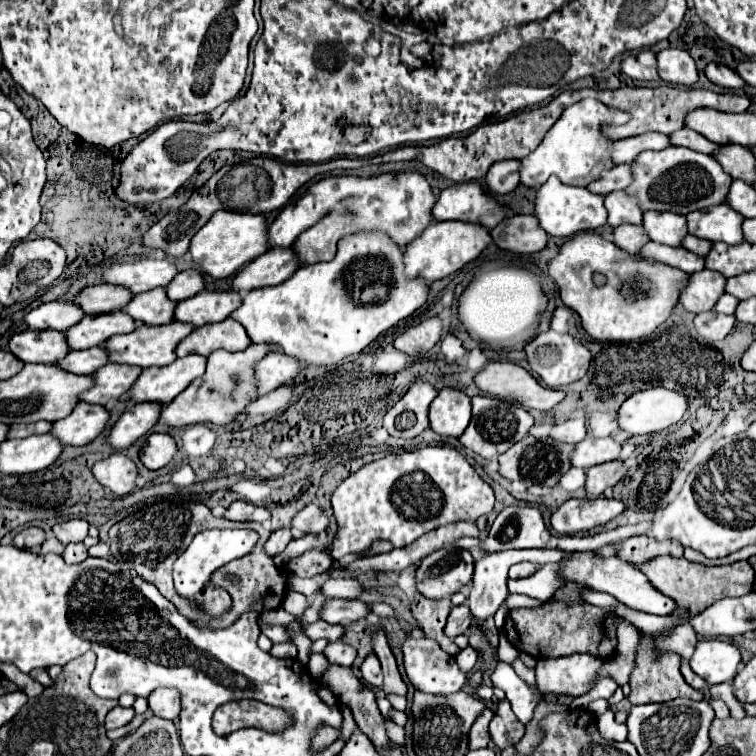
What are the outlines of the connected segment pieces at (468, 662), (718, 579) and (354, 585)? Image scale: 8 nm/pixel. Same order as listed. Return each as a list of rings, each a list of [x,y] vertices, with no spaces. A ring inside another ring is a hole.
[[[465,648],[465,650],[461,650],[461,652],[457,654],[455,660],[457,660],[459,668],[461,668],[465,674],[469,674],[471,668],[475,666],[475,662],[477,662],[477,652],[475,652],[473,648]]]
[[[659,556],[657,560],[651,560],[649,564],[645,564],[645,568],[641,568],[641,572],[659,592],[665,592],[669,598],[677,602],[677,612],[673,612],[673,616],[697,616],[721,598],[743,596],[753,590],[753,578],[755,578],[749,562],[735,562],[729,566],[709,568],[687,562],[685,558],[671,558],[671,556]]]
[[[329,578],[325,582],[325,586],[321,588],[321,594],[329,596],[329,598],[359,598],[359,594],[363,590],[365,588],[355,578],[337,578],[337,580]]]

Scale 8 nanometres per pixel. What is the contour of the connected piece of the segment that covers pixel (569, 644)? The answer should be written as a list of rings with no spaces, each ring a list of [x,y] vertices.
[[[565,584],[563,588],[561,588],[561,592],[555,592],[555,600],[553,602],[547,602],[545,606],[539,606],[539,608],[513,608],[513,610],[509,610],[509,614],[507,614],[507,618],[505,618],[505,626],[503,626],[503,632],[505,632],[505,636],[507,636],[507,640],[519,650],[519,652],[527,652],[527,654],[531,654],[533,658],[561,658],[561,656],[569,656],[569,654],[577,654],[577,652],[589,652],[589,654],[593,654],[593,656],[597,656],[597,658],[611,658],[611,654],[615,654],[615,648],[617,648],[617,636],[615,636],[615,614],[613,612],[609,612],[609,610],[603,610],[603,608],[599,608],[599,606],[591,606],[591,604],[587,604],[587,602],[583,602],[581,598],[579,598],[579,588],[585,588],[585,586],[579,586],[579,584]]]

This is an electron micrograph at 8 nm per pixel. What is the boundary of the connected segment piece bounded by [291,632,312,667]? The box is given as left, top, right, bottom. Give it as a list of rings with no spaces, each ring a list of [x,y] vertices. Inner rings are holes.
[[[304,632],[292,634],[291,641],[296,644],[298,648],[297,660],[306,667],[309,661],[312,641],[304,634]]]

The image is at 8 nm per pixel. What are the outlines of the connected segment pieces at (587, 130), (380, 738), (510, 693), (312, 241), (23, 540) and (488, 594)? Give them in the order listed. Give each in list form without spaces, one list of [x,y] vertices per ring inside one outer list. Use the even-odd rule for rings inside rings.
[[[585,98],[561,114],[557,124],[547,132],[545,140],[539,144],[535,152],[531,152],[527,158],[523,158],[521,166],[521,182],[529,188],[543,186],[551,176],[557,176],[563,184],[571,186],[585,186],[597,178],[601,178],[601,172],[607,168],[613,168],[611,150],[613,140],[603,134],[603,122],[609,108],[601,104],[595,98]]]
[[[331,664],[329,670],[323,674],[321,682],[331,692],[335,692],[335,696],[343,704],[349,704],[361,732],[365,732],[377,748],[389,746],[389,738],[383,728],[383,716],[375,704],[375,694],[355,678],[351,668],[341,668]]]
[[[507,662],[495,664],[495,670],[491,674],[491,682],[493,682],[493,686],[497,686],[505,692],[519,722],[527,724],[533,718],[533,706],[531,704],[537,704],[541,698],[539,692],[529,688]]]
[[[401,172],[397,174],[399,180],[407,180],[407,188],[411,198],[403,204],[383,204],[377,198],[371,196],[359,196],[359,198],[349,198],[341,202],[341,210],[333,210],[329,216],[325,216],[321,222],[317,222],[315,226],[311,226],[309,230],[305,230],[297,240],[295,240],[295,248],[299,254],[299,260],[303,264],[313,264],[313,262],[323,262],[323,260],[331,260],[337,252],[337,242],[339,238],[353,234],[357,230],[385,230],[389,232],[389,236],[393,236],[393,240],[397,244],[401,244],[401,248],[405,248],[409,242],[413,242],[417,236],[421,236],[421,232],[431,226],[435,220],[433,216],[433,206],[437,202],[437,196],[433,194],[431,186],[427,184],[427,180],[419,174],[419,172]]]
[[[31,526],[31,528],[25,528],[23,532],[19,532],[17,536],[15,536],[15,540],[13,540],[13,544],[17,546],[17,548],[25,548],[25,550],[39,550],[41,548],[41,544],[45,542],[45,532],[41,530],[41,528],[35,528],[35,526]]]
[[[505,550],[505,552],[495,552],[495,554],[483,554],[483,558],[479,558],[475,562],[473,586],[471,586],[471,594],[469,594],[469,608],[475,618],[487,620],[489,616],[493,616],[497,612],[499,604],[507,598],[507,570],[509,570],[509,566],[513,566],[517,562],[527,562],[529,558],[535,558],[535,564],[543,566],[547,562],[561,560],[563,552],[559,552],[559,550]]]

